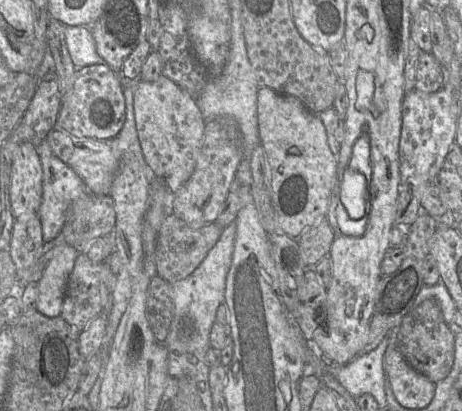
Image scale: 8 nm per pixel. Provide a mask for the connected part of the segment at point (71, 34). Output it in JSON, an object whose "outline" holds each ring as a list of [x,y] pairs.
{"outline":[[[66,25],[64,35],[68,52],[76,68],[105,63],[96,50],[90,27]]]}

